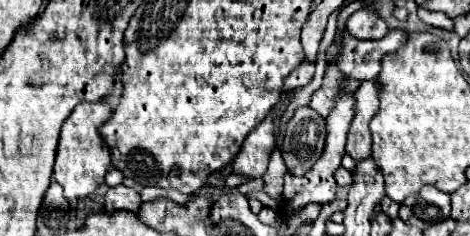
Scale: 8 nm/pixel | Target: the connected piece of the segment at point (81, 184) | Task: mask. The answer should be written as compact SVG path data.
M104 101L80 103L62 125L60 143L58 143L58 151L56 151L56 163L54 163L54 179L56 179L56 183L62 185L64 197L68 201L88 197L104 183L104 175L108 173L112 159L110 159L108 145L104 143L104 139L98 133L98 127L110 115L112 115L112 109Z

